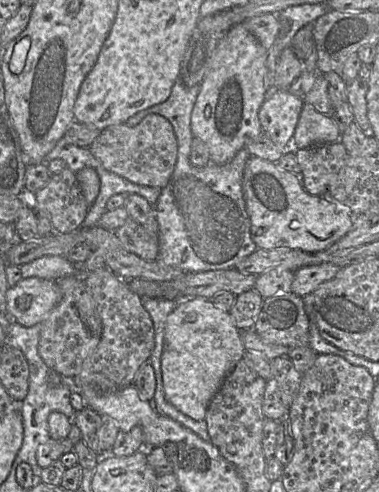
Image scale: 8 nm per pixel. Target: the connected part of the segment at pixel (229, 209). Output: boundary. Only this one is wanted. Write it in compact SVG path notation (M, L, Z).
M178 78L170 96L164 102L142 110L130 117L125 124L129 127L138 125L147 115L158 114L166 118L172 125L177 139L177 159L174 171L168 184L161 189L154 207L155 217L159 225L159 254L155 261L169 267L181 269L186 273L203 271L228 270L257 250L251 238L251 223L246 210L242 189L244 168L251 157L246 147L240 149L234 158L224 165L209 162L204 167L195 167L189 161L193 135L191 131L191 114L200 86L186 87Z

